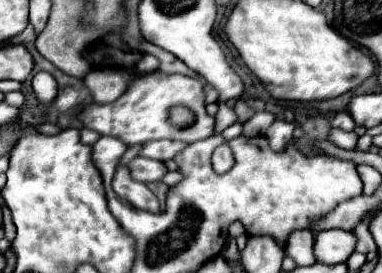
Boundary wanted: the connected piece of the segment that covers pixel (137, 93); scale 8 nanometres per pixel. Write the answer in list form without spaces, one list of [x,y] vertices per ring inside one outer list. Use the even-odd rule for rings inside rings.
[[[151,71],[143,73],[137,79],[127,83],[127,89],[123,95],[113,101],[113,103],[91,103],[79,111],[79,121],[87,127],[97,131],[99,135],[109,135],[121,139],[125,145],[143,145],[147,141],[155,139],[175,139],[183,143],[195,143],[199,139],[207,139],[215,133],[215,117],[211,117],[205,111],[205,101],[203,101],[203,85],[199,79],[185,77],[185,75],[167,75],[161,71]],[[171,105],[185,105],[189,107],[197,119],[191,129],[175,129],[167,121],[167,109]]]

